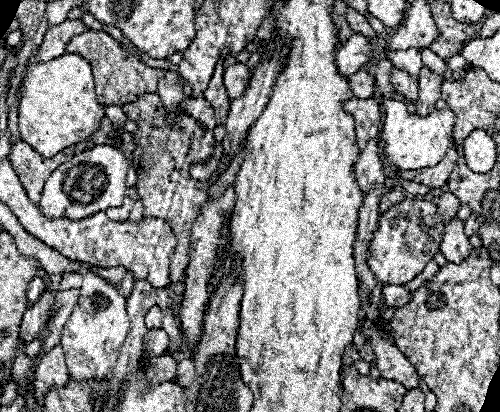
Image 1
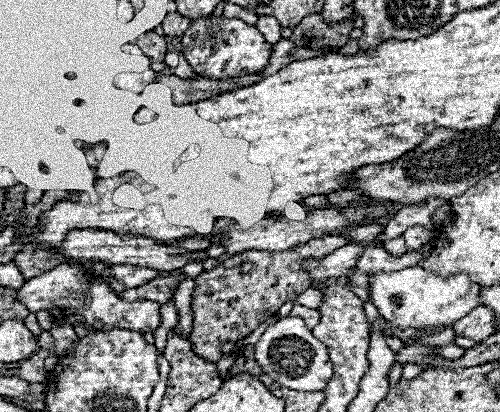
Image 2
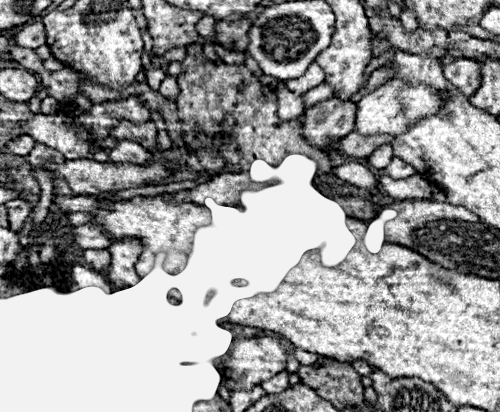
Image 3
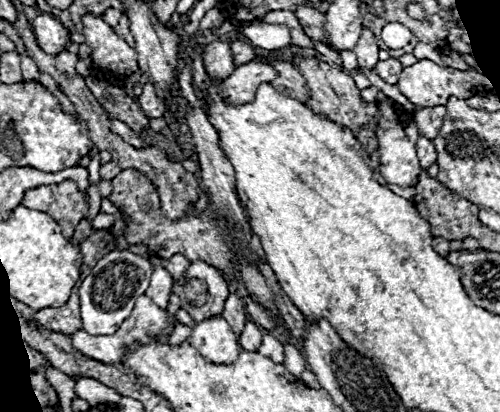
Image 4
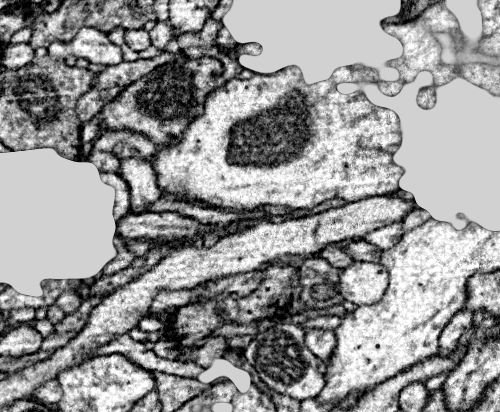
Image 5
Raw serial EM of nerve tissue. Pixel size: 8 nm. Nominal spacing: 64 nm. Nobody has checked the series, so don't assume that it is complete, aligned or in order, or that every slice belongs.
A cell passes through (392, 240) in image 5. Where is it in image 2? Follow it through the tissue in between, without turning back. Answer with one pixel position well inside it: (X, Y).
(416, 237)

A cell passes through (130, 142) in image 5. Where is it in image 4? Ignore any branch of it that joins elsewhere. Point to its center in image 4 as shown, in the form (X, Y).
(289, 78)

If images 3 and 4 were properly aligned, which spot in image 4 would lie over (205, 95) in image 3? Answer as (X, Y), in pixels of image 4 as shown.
(135, 197)

